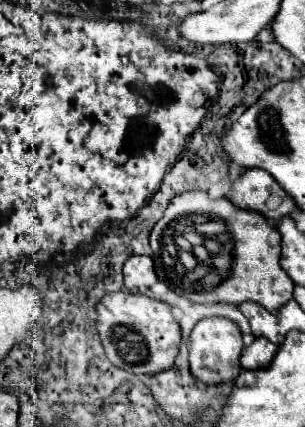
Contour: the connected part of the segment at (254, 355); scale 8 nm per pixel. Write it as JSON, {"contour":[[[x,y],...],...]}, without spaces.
{"contour":[[[256,338],[252,346],[244,348],[242,356],[240,356],[240,366],[244,370],[258,370],[258,368],[266,368],[272,362],[272,356],[276,354],[278,346],[272,344],[270,340],[264,338]]]}

